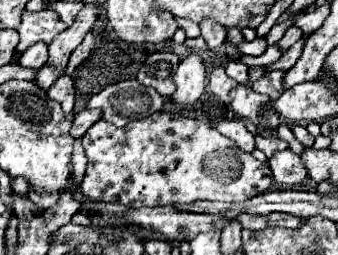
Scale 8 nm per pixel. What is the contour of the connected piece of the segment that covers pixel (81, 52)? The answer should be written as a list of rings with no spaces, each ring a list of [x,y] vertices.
[[[89,34],[89,36],[85,36],[85,40],[75,48],[75,52],[73,52],[73,56],[69,58],[69,64],[67,64],[67,68],[65,68],[65,74],[67,74],[67,76],[69,76],[81,62],[87,60],[87,56],[89,56],[91,50],[93,50],[93,44],[95,44],[93,34]]]

